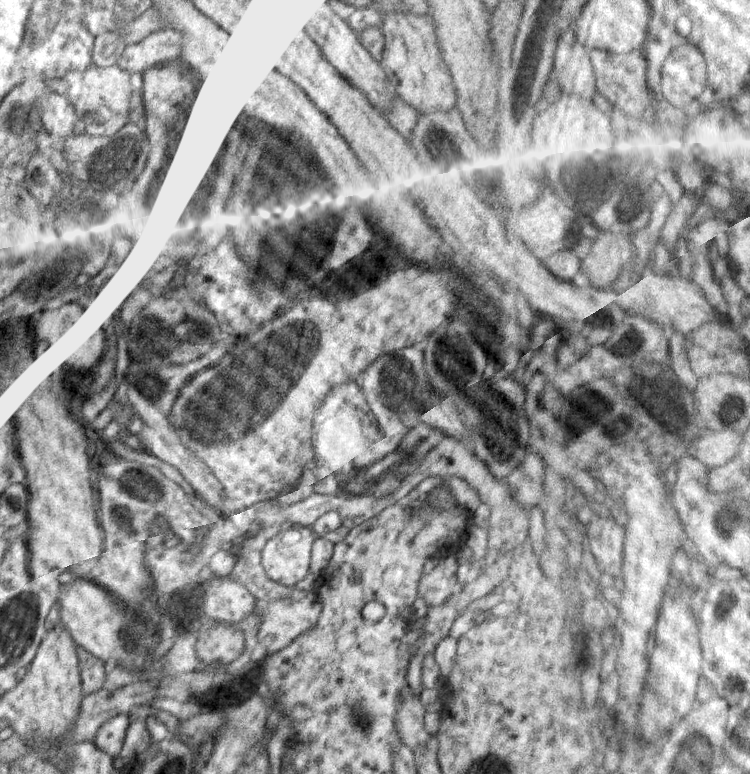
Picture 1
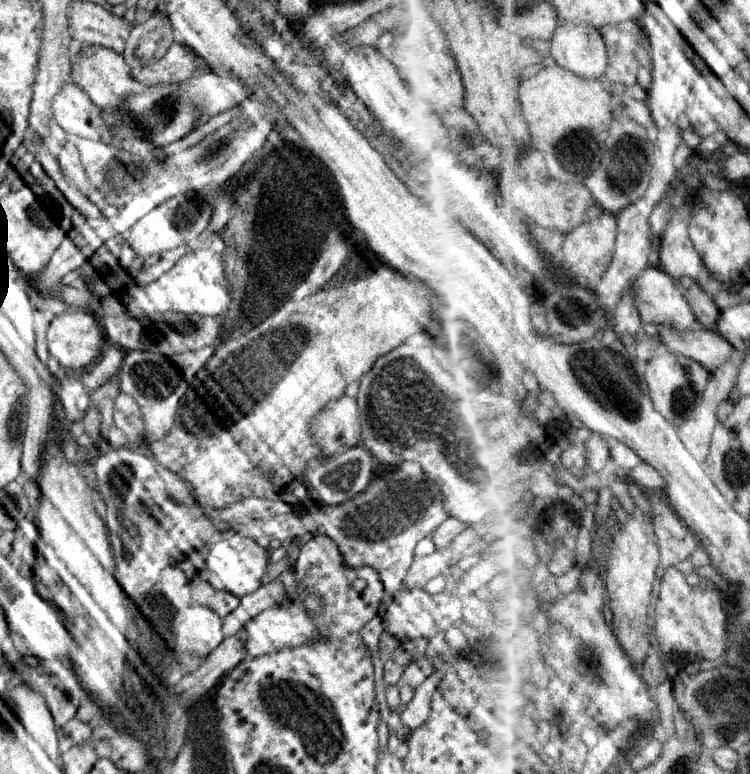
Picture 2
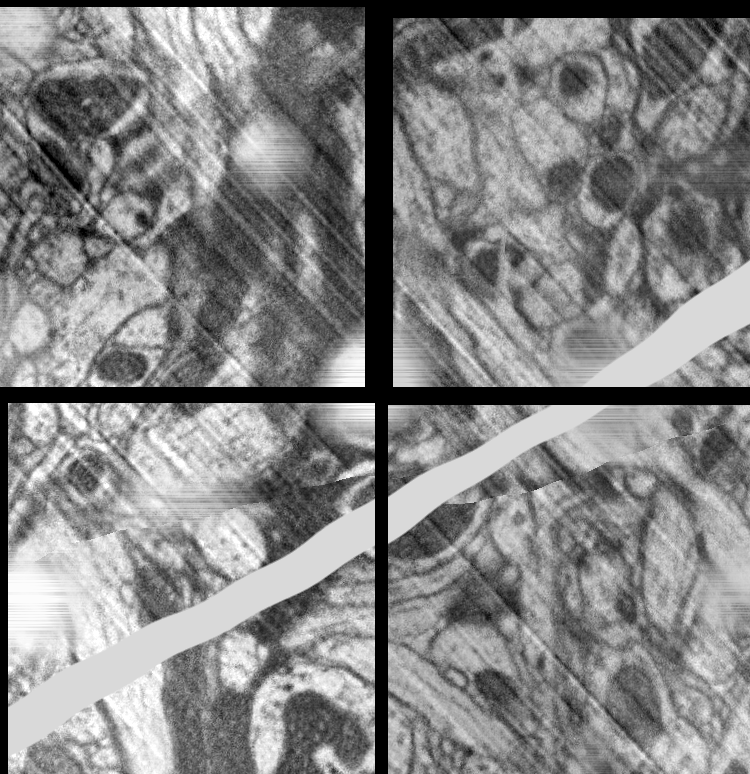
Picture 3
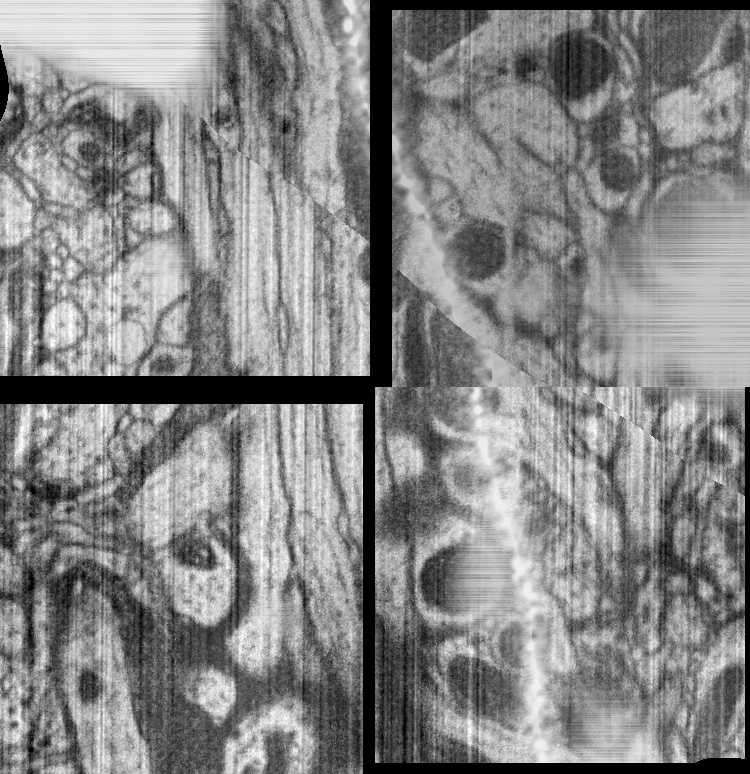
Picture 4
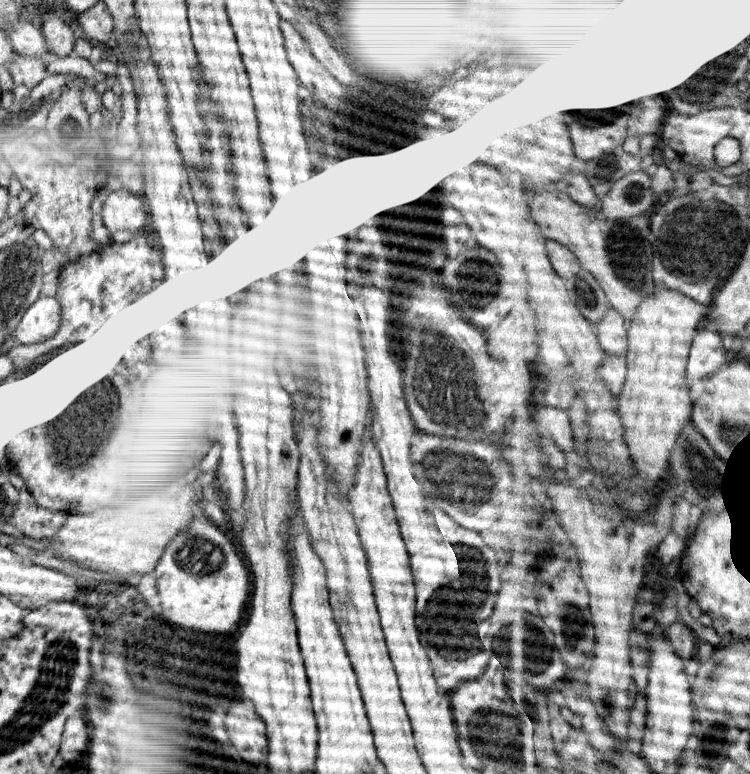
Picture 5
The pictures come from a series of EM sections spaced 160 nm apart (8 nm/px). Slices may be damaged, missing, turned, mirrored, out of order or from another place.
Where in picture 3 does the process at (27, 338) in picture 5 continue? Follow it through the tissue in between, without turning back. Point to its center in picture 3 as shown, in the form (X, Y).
(30, 331)

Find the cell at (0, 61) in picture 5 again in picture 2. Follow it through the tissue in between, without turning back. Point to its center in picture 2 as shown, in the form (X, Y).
(73, 112)

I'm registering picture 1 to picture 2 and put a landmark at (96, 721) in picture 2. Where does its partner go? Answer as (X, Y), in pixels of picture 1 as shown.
(131, 703)

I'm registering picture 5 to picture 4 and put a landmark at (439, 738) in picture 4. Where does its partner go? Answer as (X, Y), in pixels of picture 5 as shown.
(447, 769)

